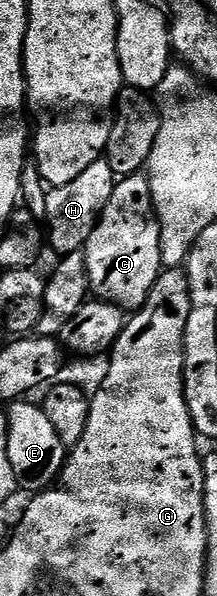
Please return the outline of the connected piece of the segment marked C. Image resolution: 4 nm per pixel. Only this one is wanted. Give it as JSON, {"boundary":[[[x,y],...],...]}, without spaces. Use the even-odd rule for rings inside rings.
{"boundary":[[[149,175],[124,176],[115,183],[112,198],[108,198],[108,206],[104,206],[102,217],[92,230],[84,251],[90,291],[97,299],[109,300],[123,310],[144,306],[164,267],[160,258],[160,226],[152,202]]]}

